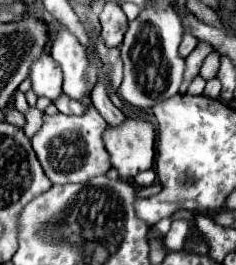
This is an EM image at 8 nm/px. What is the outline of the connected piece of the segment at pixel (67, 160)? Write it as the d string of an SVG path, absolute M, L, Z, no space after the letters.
M95 108L87 110L81 116L65 116L65 114L45 116L43 126L31 138L33 150L45 170L45 176L53 184L69 184L69 182L83 184L99 174L105 176L111 170L109 154L101 140L105 126L107 126L107 122L99 116L99 112Z

